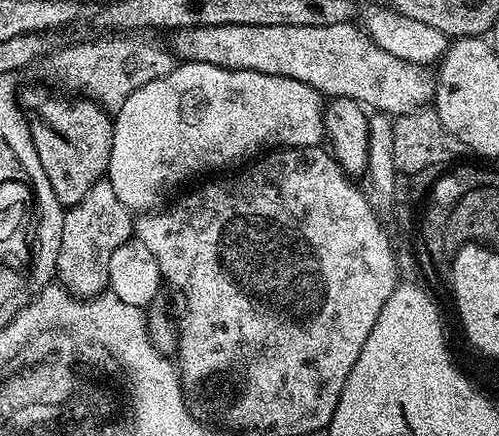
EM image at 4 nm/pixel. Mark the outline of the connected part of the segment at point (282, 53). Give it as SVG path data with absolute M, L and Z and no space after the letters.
M355 22L338 25L206 25L205 27L177 27L171 32L170 50L177 60L185 63L218 65L231 71L253 71L302 81L332 99L353 99L373 112L395 117L417 111L434 99L434 75L425 64L402 61L386 53Z

